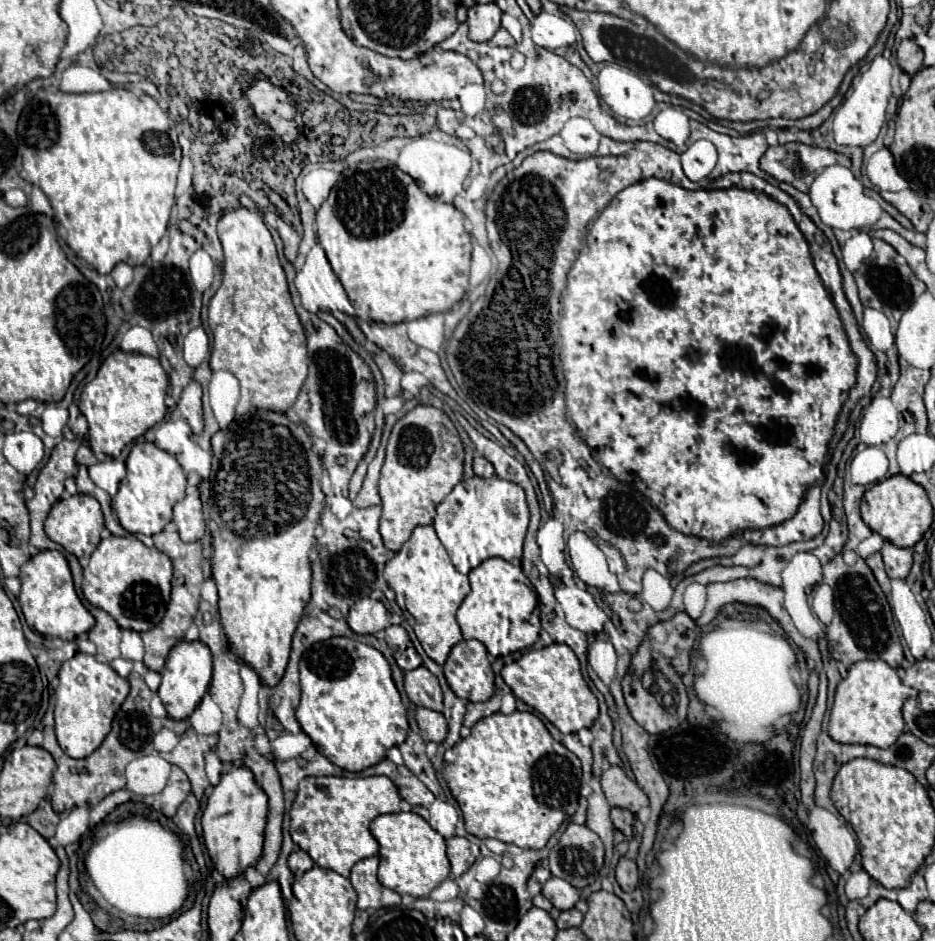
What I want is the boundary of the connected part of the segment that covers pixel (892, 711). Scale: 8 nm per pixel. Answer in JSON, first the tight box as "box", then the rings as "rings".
{"box":[828,660,912,748],"rings":[[[862,660],[852,664],[848,676],[836,688],[828,724],[832,740],[840,744],[872,744],[878,748],[892,746],[904,730],[902,706],[910,694],[912,688],[904,686],[896,670],[884,660]]]}

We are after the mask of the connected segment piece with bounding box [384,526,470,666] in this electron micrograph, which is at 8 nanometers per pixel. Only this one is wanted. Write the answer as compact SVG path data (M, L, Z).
M434 526L414 528L410 540L386 564L384 578L388 586L394 590L395 596L404 596L405 609L416 620L414 632L424 652L442 666L446 662L450 648L462 640L462 632L456 622L456 610L470 592L470 584L468 576L460 574L452 566L450 556L438 540Z

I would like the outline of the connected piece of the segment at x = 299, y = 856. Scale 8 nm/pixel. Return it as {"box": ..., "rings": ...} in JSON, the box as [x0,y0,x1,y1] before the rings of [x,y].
{"box":[288,850,314,878],"rings":[[[298,850],[298,852],[292,852],[290,858],[288,858],[288,866],[292,870],[292,874],[296,878],[300,878],[306,870],[310,870],[314,866],[314,860],[304,852],[304,850]]]}

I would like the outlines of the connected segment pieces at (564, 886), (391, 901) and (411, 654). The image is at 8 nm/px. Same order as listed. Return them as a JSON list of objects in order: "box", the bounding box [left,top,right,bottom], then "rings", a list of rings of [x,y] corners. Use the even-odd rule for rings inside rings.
[{"box":[542,878,578,910],"rings":[[[550,878],[544,888],[542,888],[542,894],[544,898],[548,898],[558,910],[570,910],[574,908],[574,904],[578,902],[578,892],[572,884],[568,884],[566,880],[560,880],[560,878]]]},{"box":[350,858,400,910],"rings":[[[364,858],[360,862],[354,864],[352,872],[350,872],[350,882],[358,894],[358,902],[356,906],[360,910],[366,908],[390,908],[390,906],[398,906],[400,904],[400,894],[396,894],[390,888],[384,888],[378,882],[378,858]]]},{"box":[395,647,422,671],"rings":[[[414,647],[408,648],[404,656],[395,656],[396,663],[404,671],[413,670],[422,665],[422,659]]]}]

